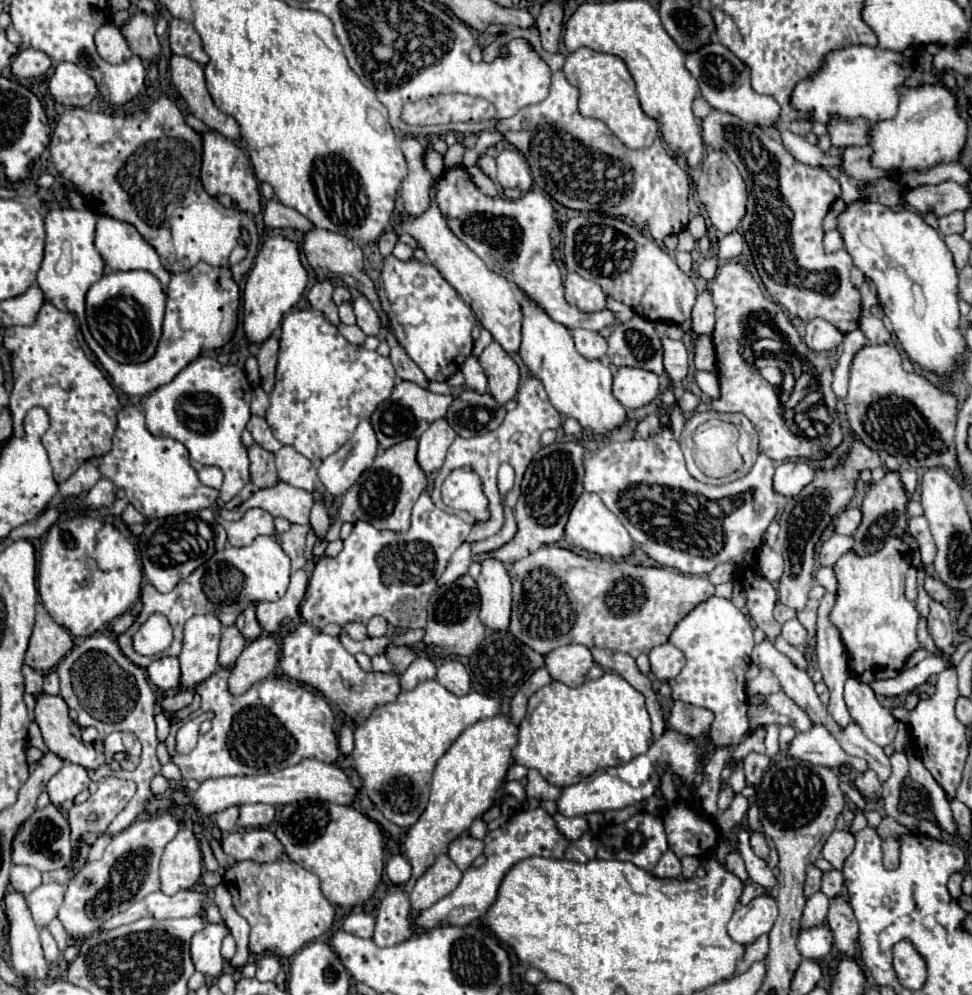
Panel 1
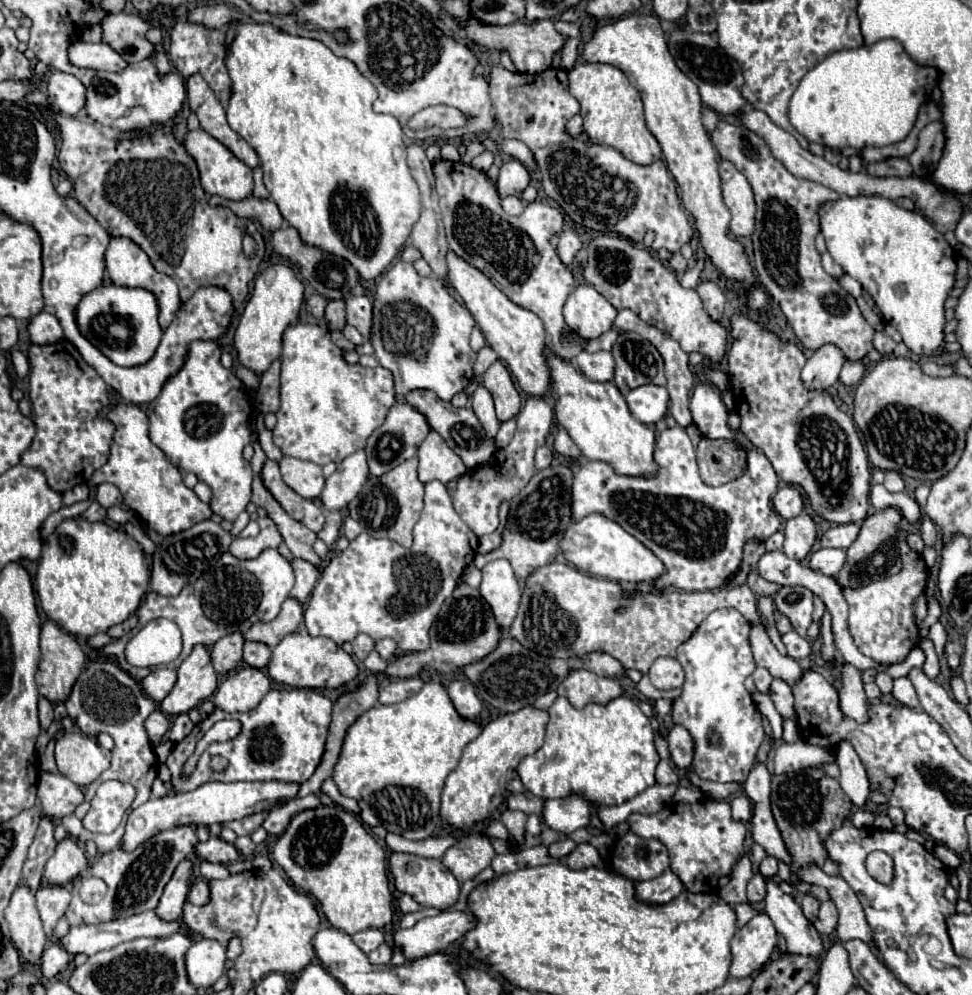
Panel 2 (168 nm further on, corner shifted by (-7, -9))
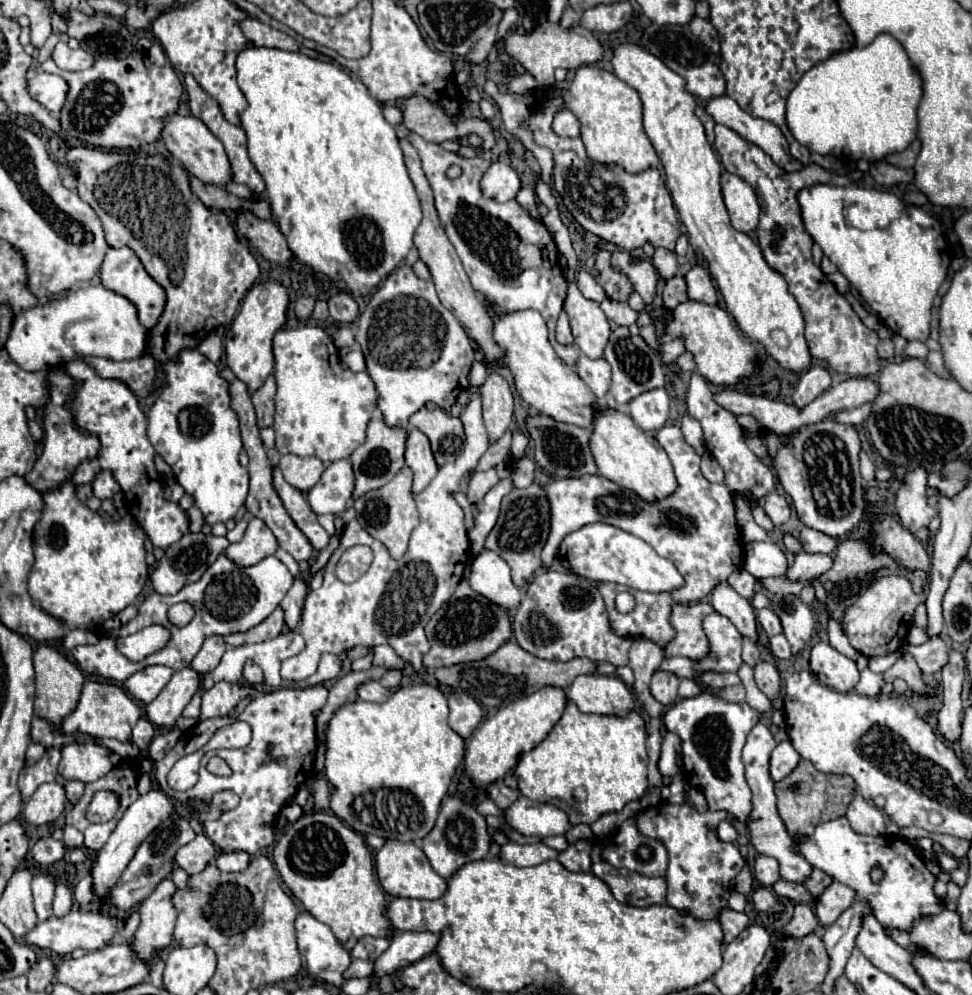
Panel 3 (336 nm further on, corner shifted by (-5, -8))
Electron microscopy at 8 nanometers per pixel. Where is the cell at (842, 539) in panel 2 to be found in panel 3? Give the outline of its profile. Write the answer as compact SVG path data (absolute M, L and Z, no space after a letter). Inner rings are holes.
M802 528L800 532L800 540L806 552L834 552L838 540L836 538L828 538L828 534L820 534L818 530L812 528Z

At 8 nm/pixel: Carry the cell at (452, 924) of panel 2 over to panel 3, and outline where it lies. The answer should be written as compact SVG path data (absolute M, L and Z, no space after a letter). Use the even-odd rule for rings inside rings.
M430 930L424 932L396 932L388 950L376 960L374 976L394 974L406 968L408 964L432 954L436 950L436 942L440 934L432 934Z

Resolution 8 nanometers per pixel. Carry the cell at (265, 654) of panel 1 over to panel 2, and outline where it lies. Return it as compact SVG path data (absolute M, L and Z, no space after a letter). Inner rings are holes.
M244 665L240 671L228 675L228 679L212 695L214 707L226 713L250 711L270 691L270 679L264 671Z

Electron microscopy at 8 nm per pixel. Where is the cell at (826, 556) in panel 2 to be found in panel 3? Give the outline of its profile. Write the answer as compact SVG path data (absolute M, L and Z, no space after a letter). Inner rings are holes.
M800 552L796 554L794 564L788 568L786 578L788 580L810 580L814 576L822 576L832 568L834 558L830 554L808 554Z

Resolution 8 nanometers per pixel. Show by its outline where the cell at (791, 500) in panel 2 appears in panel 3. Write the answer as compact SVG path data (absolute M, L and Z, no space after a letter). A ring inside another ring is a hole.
M772 492L772 494L766 496L764 512L770 516L770 520L772 520L776 526L788 522L788 518L790 518L790 514L792 514L792 512L790 512L790 504L788 504L788 500L786 500L784 496L776 494L776 492Z

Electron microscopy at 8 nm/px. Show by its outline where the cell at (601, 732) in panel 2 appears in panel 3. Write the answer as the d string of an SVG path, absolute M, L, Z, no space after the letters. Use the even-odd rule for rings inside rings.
M568 702L550 734L534 750L522 754L514 774L526 798L554 802L568 812L572 824L592 824L600 816L620 812L624 804L642 798L648 788L646 768L646 724L636 710L626 716L582 714L574 702ZM580 788L584 798L580 798Z

